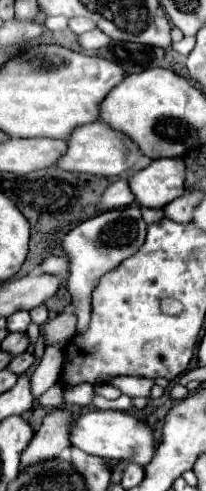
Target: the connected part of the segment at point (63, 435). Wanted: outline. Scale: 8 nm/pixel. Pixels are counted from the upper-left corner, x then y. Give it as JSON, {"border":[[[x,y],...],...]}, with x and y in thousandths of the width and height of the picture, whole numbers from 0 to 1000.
{"border":[[[320,831],[243,835],[204,859],[204,872],[165,884],[155,900],[126,908],[97,933],[97,961],[175,941],[223,941],[272,933],[311,912],[340,908],[330,868],[350,859],[350,843]]]}

